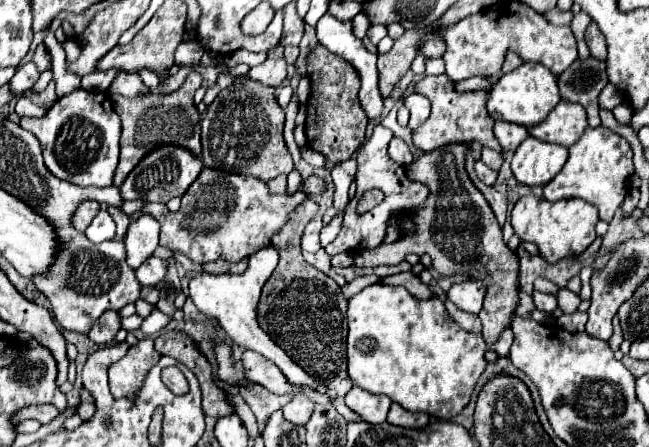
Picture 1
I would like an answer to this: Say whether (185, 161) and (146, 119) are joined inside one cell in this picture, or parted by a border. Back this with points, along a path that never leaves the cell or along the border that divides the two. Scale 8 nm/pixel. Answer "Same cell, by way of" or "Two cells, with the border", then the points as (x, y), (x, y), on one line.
Two cells, with the border (136, 166), (145, 156), (148, 156), (148, 153), (152, 152), (152, 149), (160, 148), (160, 145), (180, 146), (189, 150), (191, 154), (200, 157)

